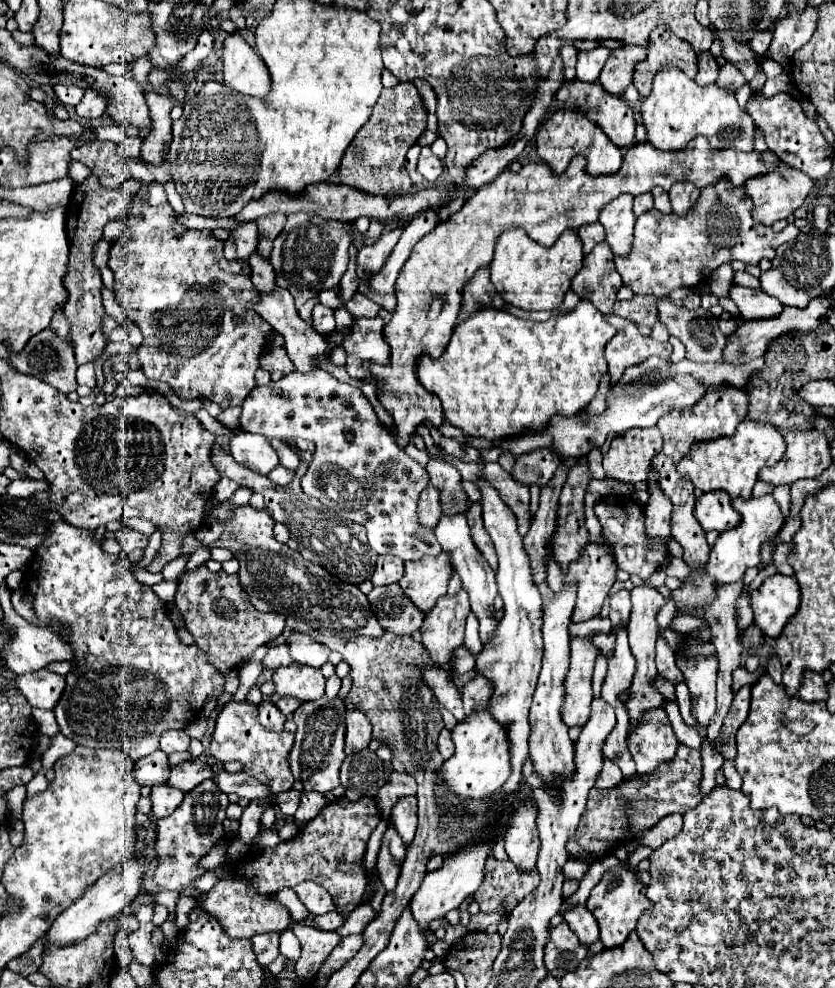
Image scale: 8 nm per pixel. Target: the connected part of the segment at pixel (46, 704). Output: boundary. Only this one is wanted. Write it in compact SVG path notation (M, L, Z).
M41 669L17 677L17 689L25 695L31 707L53 711L61 691L65 689L65 677L51 673L49 669Z

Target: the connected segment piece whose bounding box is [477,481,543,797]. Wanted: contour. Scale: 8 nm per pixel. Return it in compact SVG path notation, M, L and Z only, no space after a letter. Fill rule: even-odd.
M477 481L477 487L483 493L481 505L483 505L483 521L485 521L485 529L493 539L495 551L499 555L499 567L497 567L497 585L499 585L499 595L503 599L503 617L497 623L495 635L489 643L483 645L481 655L477 657L477 671L487 677L493 685L495 691L491 695L491 713L497 721L501 721L507 729L509 729L509 737L511 737L511 763L513 763L513 771L509 781L501 787L501 795L509 795L513 791L519 789L521 785L521 765L523 761L529 757L529 705L531 705L531 697L537 685L537 677L541 671L541 659L543 659L543 637L541 637L541 607L543 607L543 599L537 591L537 585L533 581L533 573L531 573L531 561L529 555L523 547L523 537L517 531L517 517L509 511L509 507L505 507L505 503L499 499L497 491L493 491L493 487L489 487L489 483L485 481Z

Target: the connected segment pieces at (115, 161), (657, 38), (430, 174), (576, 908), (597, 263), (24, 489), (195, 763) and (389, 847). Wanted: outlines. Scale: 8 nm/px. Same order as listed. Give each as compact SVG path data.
M111 141L81 145L71 153L71 157L87 165L105 189L117 189L129 179L127 163L117 155L117 145Z
M659 25L651 33L651 41L647 47L649 55L645 61L641 61L635 67L635 87L639 89L641 97L647 97L651 93L653 77L663 65L675 65L679 67L689 79L695 79L697 75L697 55L689 47L689 43L681 41L669 27Z
M423 147L423 149L421 149L419 173L421 173L429 183L435 183L437 177L443 173L443 161L441 161L439 157L435 157L429 147Z
M573 905L571 909L567 909L563 913L563 919L577 933L581 943L591 945L591 943L595 943L599 939L597 921L595 921L593 913L585 905Z
M605 241L597 243L593 251L585 255L581 271L571 281L571 289L579 299L593 303L593 307L607 317L613 315L613 303L621 285L621 275L617 275L613 267L613 253Z
M19 479L19 481L11 481L7 493L13 497L29 497L29 495L33 495L33 489L31 489L31 483L23 483Z
M193 759L193 761L185 761L181 765L175 765L171 769L167 785L187 793L211 777L213 777L213 769L209 767L209 763L205 763L203 759Z
M389 825L389 829L383 835L383 843L377 859L377 871L385 891L393 891L393 887L397 885L397 877L401 871L401 863L405 861L405 853L407 849L403 847L401 837L393 829L393 825Z

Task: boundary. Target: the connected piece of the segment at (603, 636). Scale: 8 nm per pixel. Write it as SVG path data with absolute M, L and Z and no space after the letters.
M613 627L613 629L609 629L607 633L603 633L603 631L593 631L593 633L589 635L589 641L593 643L597 655L603 655L607 661L609 661L611 655L613 655L617 631L619 631L619 627Z

